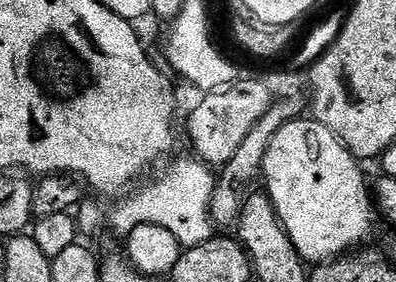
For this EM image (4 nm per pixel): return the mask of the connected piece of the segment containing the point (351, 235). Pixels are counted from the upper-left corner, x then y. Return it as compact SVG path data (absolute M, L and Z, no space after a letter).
M312 118L291 120L287 126L283 126L278 130L275 134L275 138L271 138L263 165L263 184L266 184L264 187L267 189L267 194L273 199L273 205L279 214L281 224L287 230L287 234L295 246L295 250L301 255L301 259L308 262L310 265L316 266L322 262L336 260L339 256L352 253L358 246L364 245L361 243L372 234L373 216L375 217L375 201L371 195L370 181L365 181L365 172L361 168L364 167L362 167L358 160L351 155L339 141L337 141L335 134L331 134L331 130L324 128L318 120Z

